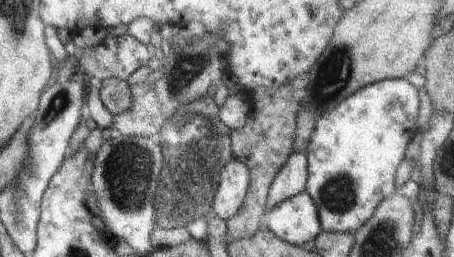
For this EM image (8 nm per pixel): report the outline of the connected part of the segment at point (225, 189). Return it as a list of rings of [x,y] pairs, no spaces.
[[[232,158],[221,171],[221,180],[213,197],[213,212],[223,220],[234,217],[244,203],[249,188],[249,169],[240,158]]]

